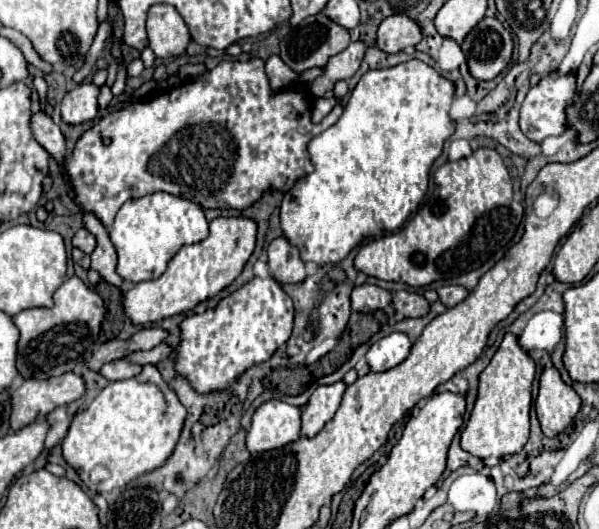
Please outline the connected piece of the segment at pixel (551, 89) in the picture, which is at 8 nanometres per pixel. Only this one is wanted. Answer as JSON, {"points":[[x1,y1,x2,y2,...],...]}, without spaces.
{"points":[[550,73,546,77,542,77,542,81,532,87,522,103,522,109,520,109,520,129,522,133,540,143,542,139,550,137,550,135,562,135,564,133,564,109,566,105,574,99,576,95,576,77,574,75,558,75,558,73]]}

